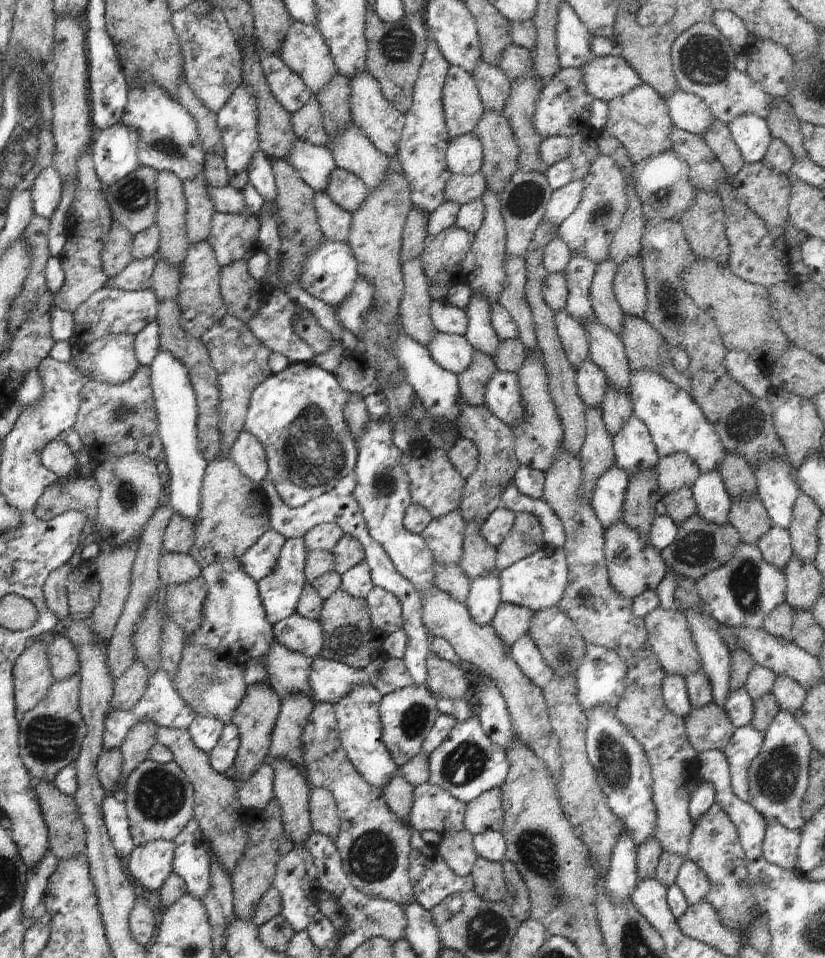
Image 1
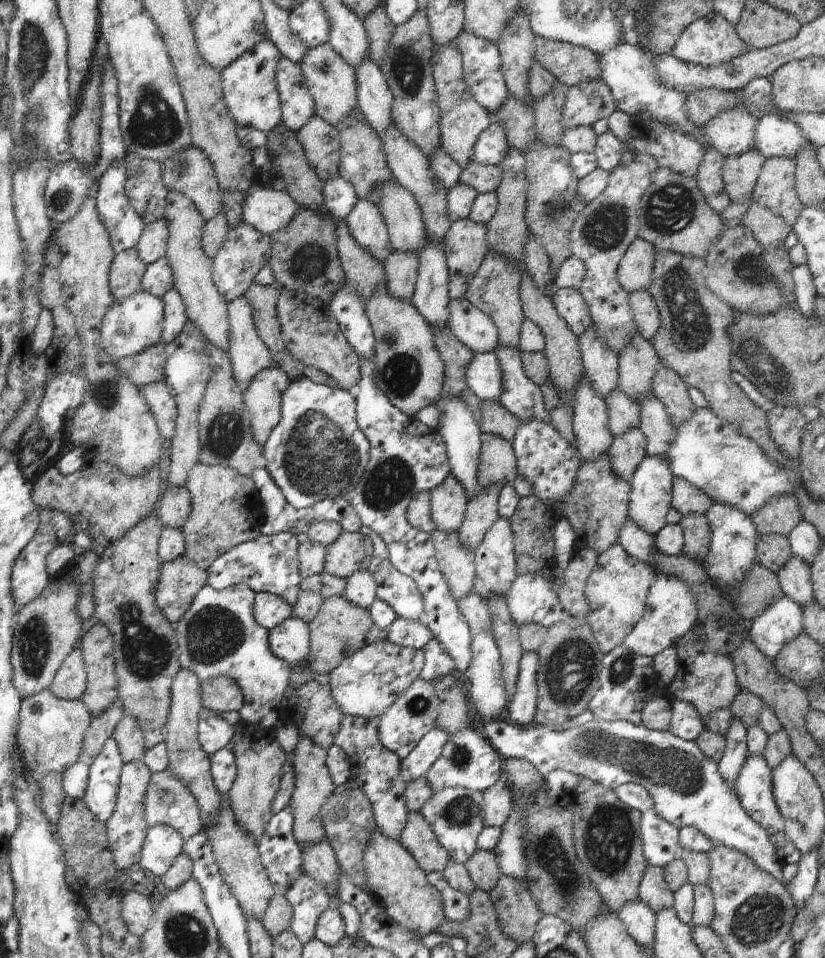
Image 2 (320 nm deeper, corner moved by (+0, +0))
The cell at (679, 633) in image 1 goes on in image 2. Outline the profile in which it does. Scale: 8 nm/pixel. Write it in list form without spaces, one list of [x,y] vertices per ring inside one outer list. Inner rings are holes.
[[[693,630],[678,640],[676,646],[677,661],[679,664],[678,676],[668,686],[672,700],[679,700],[691,704],[700,715],[703,730],[708,729],[707,719],[718,709],[728,709],[736,695],[742,690],[735,675],[735,666],[732,659],[706,651],[703,643],[697,638]]]

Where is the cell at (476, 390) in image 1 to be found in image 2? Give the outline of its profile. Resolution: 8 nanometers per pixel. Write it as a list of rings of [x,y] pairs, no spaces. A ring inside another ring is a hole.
[[[496,401],[481,402],[481,432],[505,438],[508,442],[515,439],[521,420],[514,416],[502,403]]]

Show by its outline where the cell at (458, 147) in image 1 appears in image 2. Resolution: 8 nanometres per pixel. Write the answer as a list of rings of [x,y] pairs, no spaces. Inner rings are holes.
[[[491,122],[490,126],[487,126],[487,129],[480,133],[478,140],[474,143],[471,162],[479,165],[499,166],[509,148],[502,125]]]

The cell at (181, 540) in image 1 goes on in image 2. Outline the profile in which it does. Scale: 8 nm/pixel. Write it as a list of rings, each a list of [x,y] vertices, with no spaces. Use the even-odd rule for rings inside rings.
[[[170,485],[156,506],[156,515],[164,526],[180,529],[192,510],[191,496],[185,486]]]

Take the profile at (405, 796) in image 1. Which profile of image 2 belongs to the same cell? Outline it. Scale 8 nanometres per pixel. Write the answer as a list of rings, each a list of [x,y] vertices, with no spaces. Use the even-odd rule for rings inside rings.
[[[419,811],[408,813],[399,843],[414,857],[426,874],[443,872],[447,867],[450,859],[448,853],[437,841],[435,832]]]

